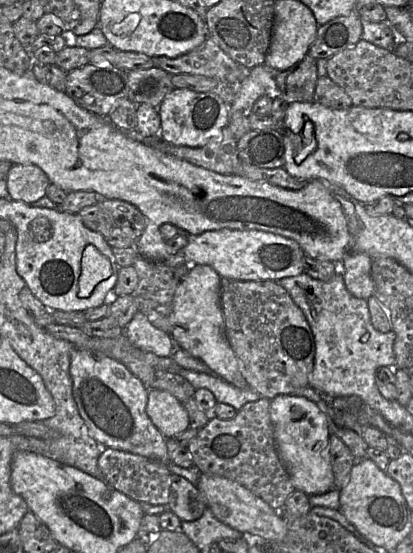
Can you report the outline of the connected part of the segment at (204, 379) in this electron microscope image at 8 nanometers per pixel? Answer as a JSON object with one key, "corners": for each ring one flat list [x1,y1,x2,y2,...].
{"corners":[[180,369,179,374,185,378,194,389,205,388,212,392,219,403,231,405,239,410,248,402,254,402,262,398,260,394,252,389,237,388,218,376,194,372,187,369]]}

